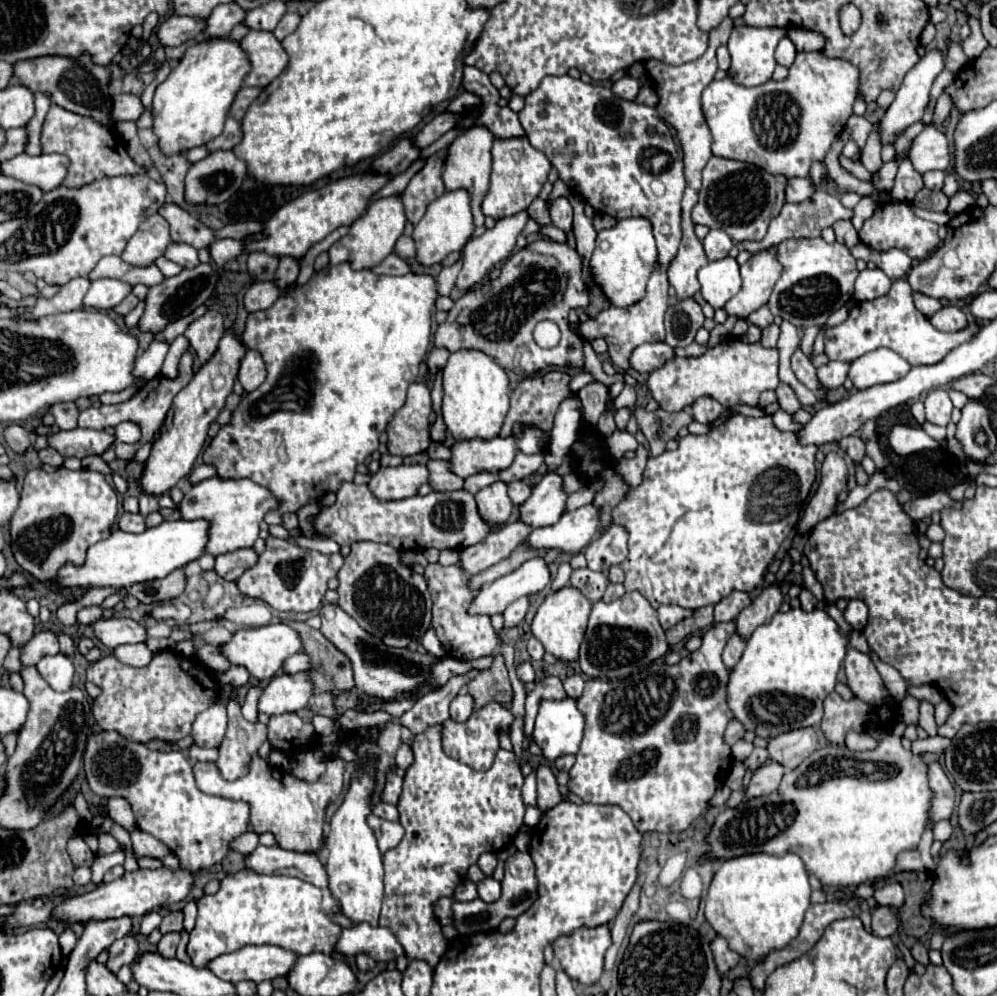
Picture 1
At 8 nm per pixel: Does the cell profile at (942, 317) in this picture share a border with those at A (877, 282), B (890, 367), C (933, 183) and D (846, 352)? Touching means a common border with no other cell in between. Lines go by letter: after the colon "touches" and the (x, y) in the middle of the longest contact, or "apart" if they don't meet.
A: apart
B: apart
C: apart
D: touches (947, 331)

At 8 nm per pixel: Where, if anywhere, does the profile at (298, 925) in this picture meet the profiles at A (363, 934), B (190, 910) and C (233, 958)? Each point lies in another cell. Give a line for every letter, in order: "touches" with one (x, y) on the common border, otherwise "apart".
A: touches (337, 939)
B: touches (196, 916)
C: touches (252, 944)

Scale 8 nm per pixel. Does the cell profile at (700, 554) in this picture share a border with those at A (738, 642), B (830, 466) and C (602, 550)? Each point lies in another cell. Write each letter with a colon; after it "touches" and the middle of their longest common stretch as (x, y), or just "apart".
A: apart
B: touches (800, 516)
C: touches (626, 541)

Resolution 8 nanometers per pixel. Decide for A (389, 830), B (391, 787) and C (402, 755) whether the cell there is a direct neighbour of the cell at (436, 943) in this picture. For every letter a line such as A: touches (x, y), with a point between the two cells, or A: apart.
A: touches (401, 838)
B: touches (401, 790)
C: touches (412, 757)

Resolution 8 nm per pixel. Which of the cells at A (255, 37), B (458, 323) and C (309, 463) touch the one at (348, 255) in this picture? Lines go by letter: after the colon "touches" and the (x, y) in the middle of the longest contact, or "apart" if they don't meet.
A: apart
B: apart
C: touches (350, 266)

